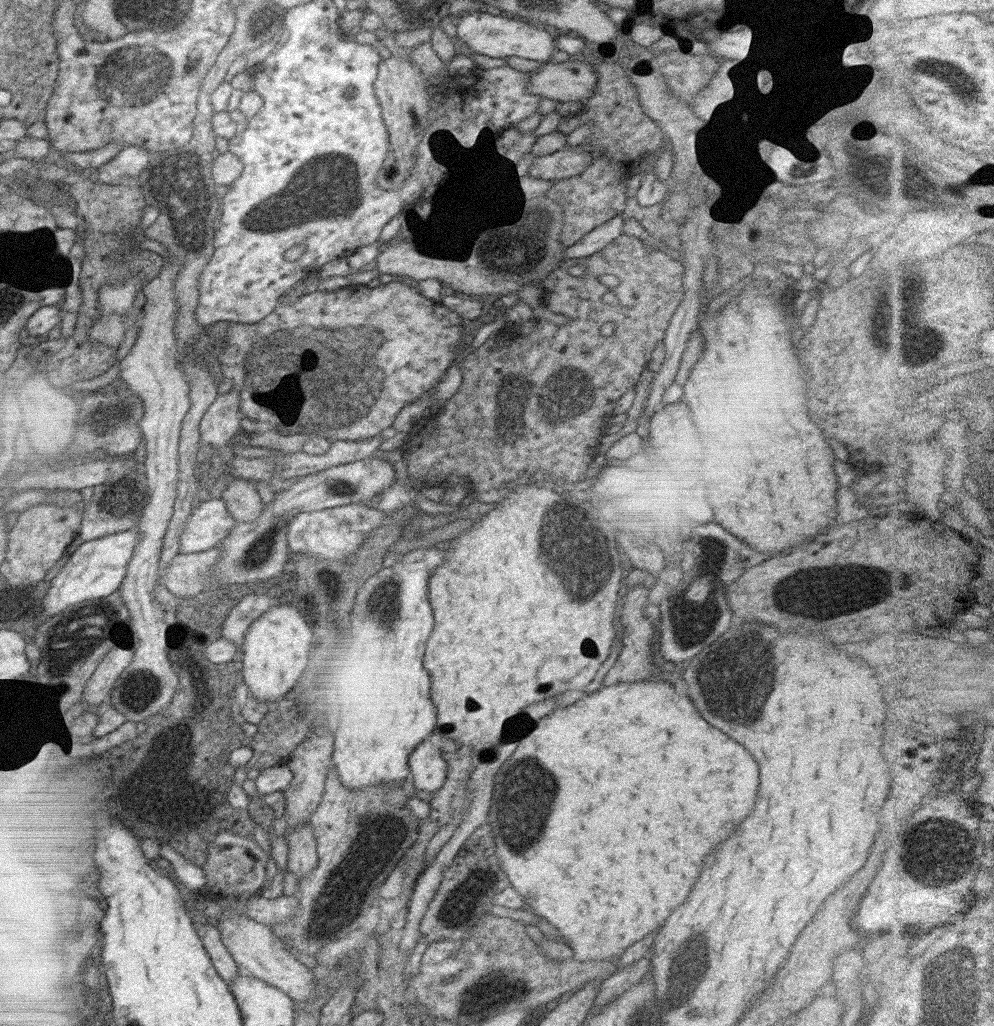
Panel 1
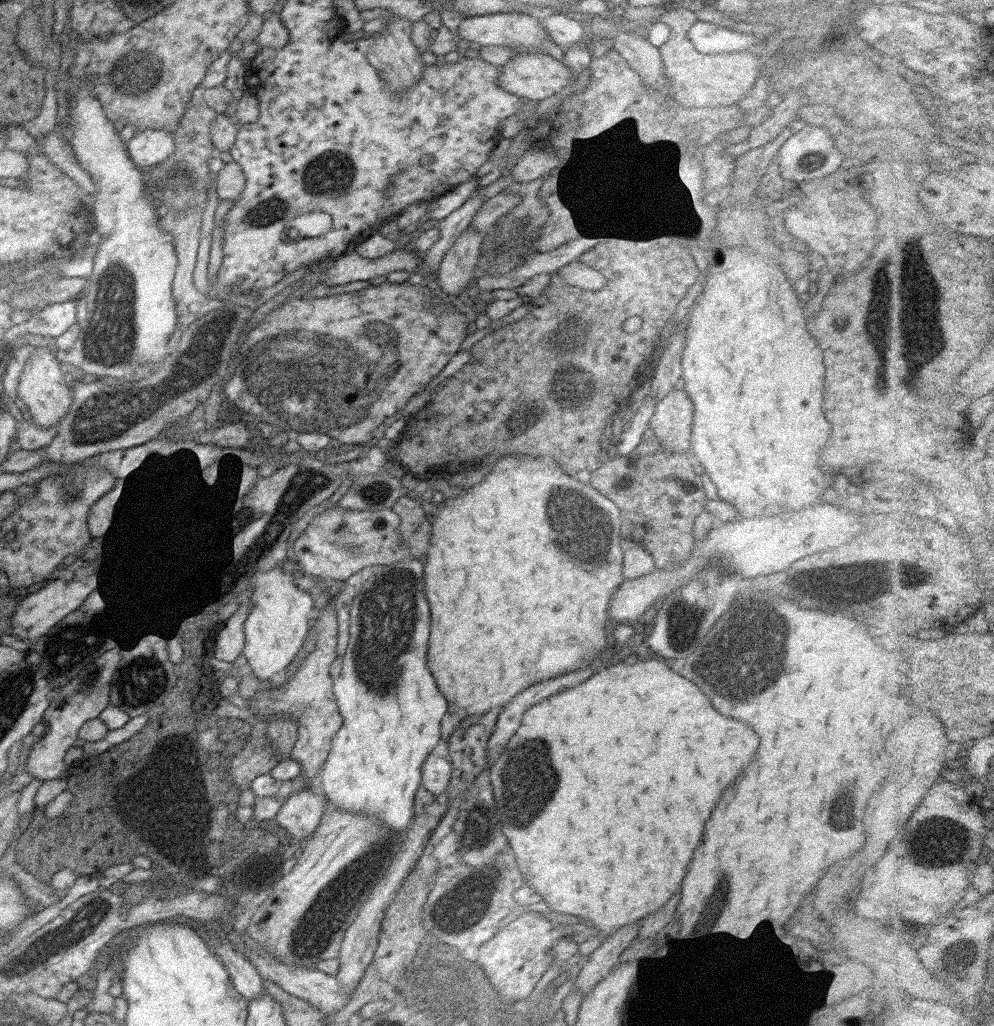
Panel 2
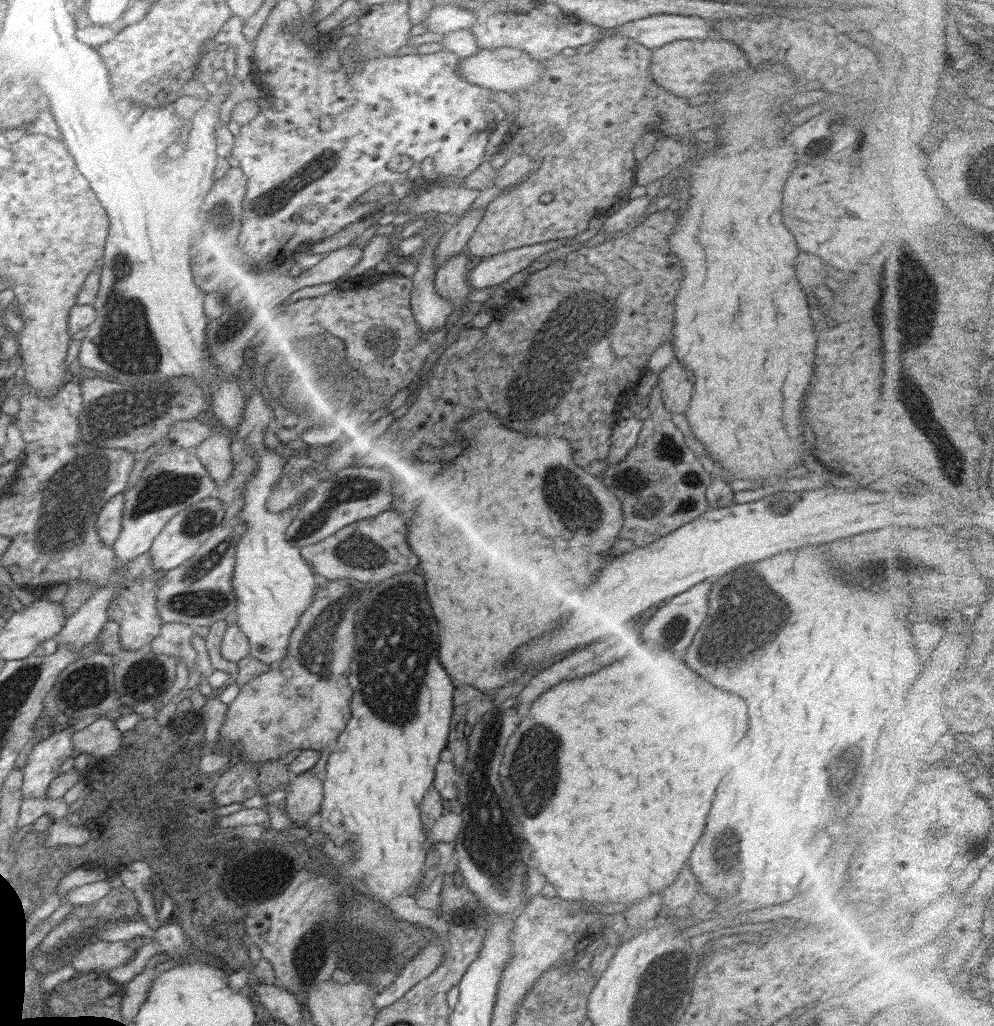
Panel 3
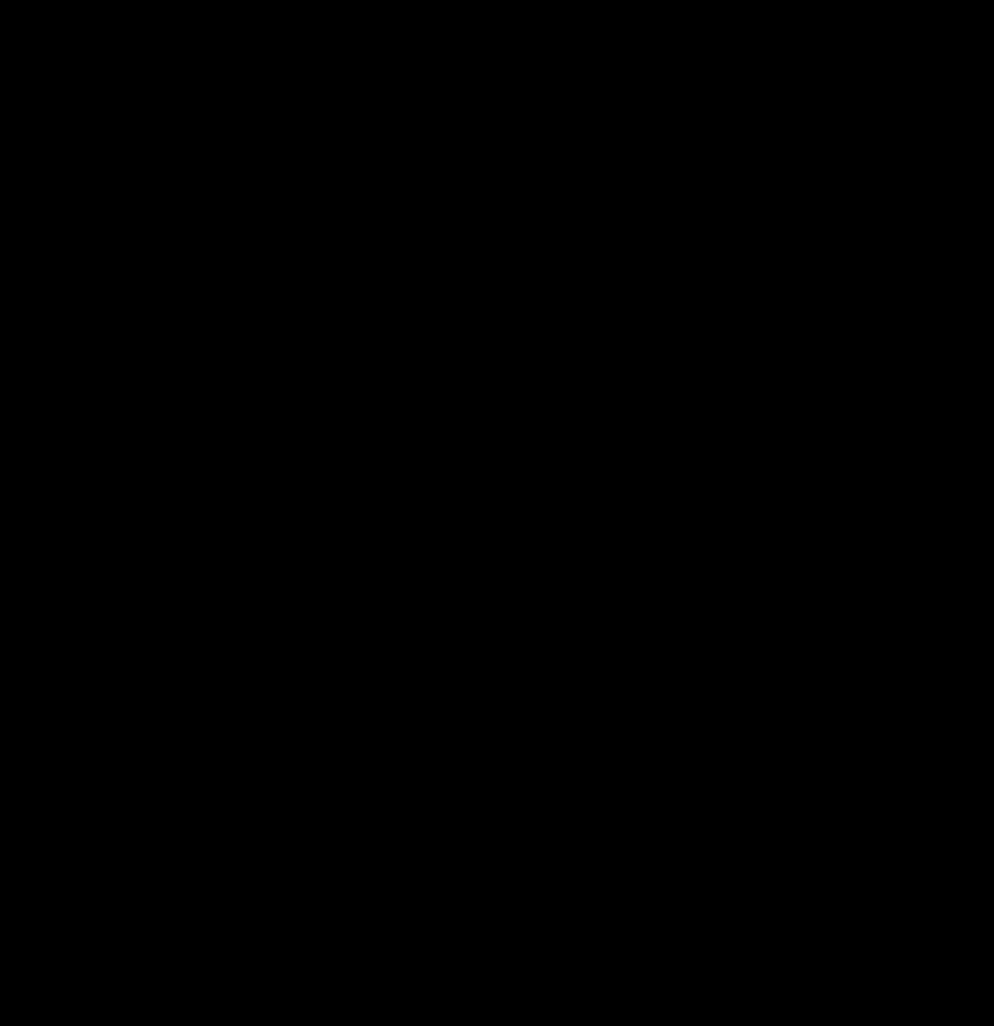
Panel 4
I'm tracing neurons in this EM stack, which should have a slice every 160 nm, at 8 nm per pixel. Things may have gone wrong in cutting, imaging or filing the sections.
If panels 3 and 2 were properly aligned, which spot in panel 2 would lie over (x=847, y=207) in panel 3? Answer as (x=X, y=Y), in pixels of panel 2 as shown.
(x=851, y=211)

